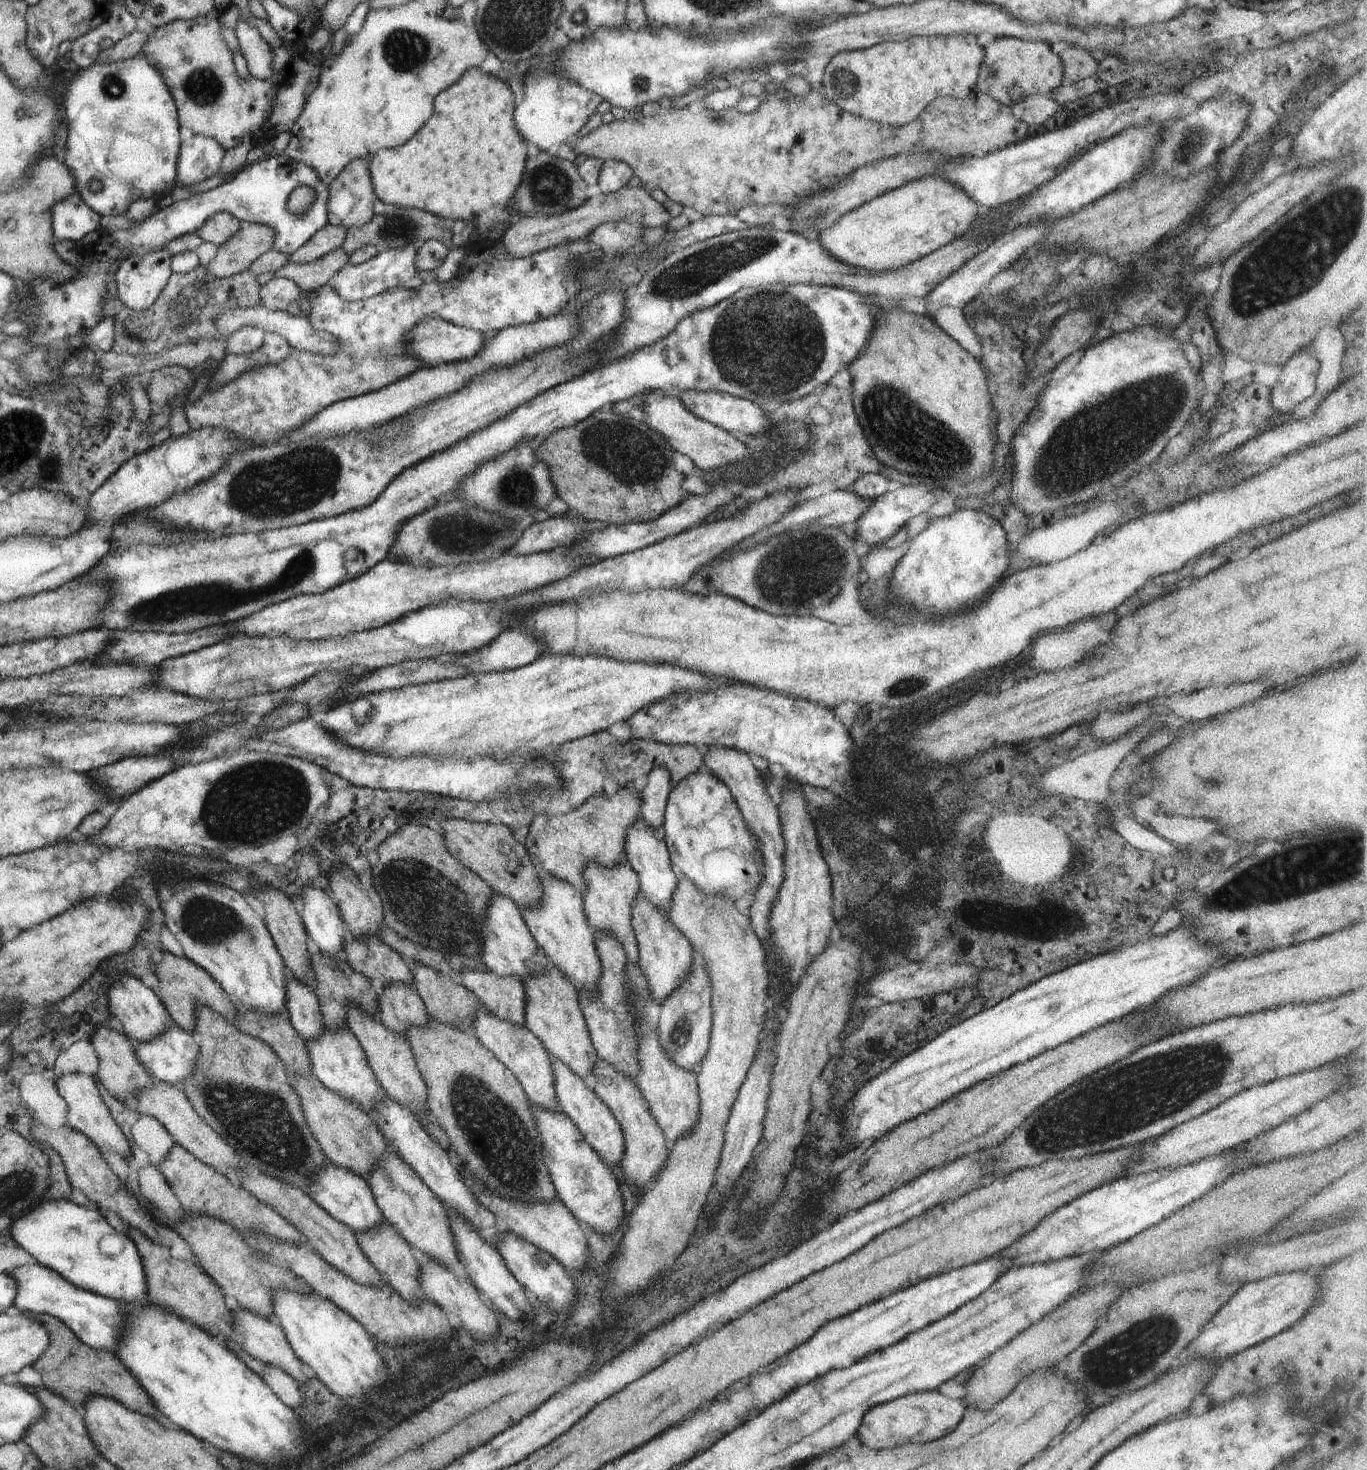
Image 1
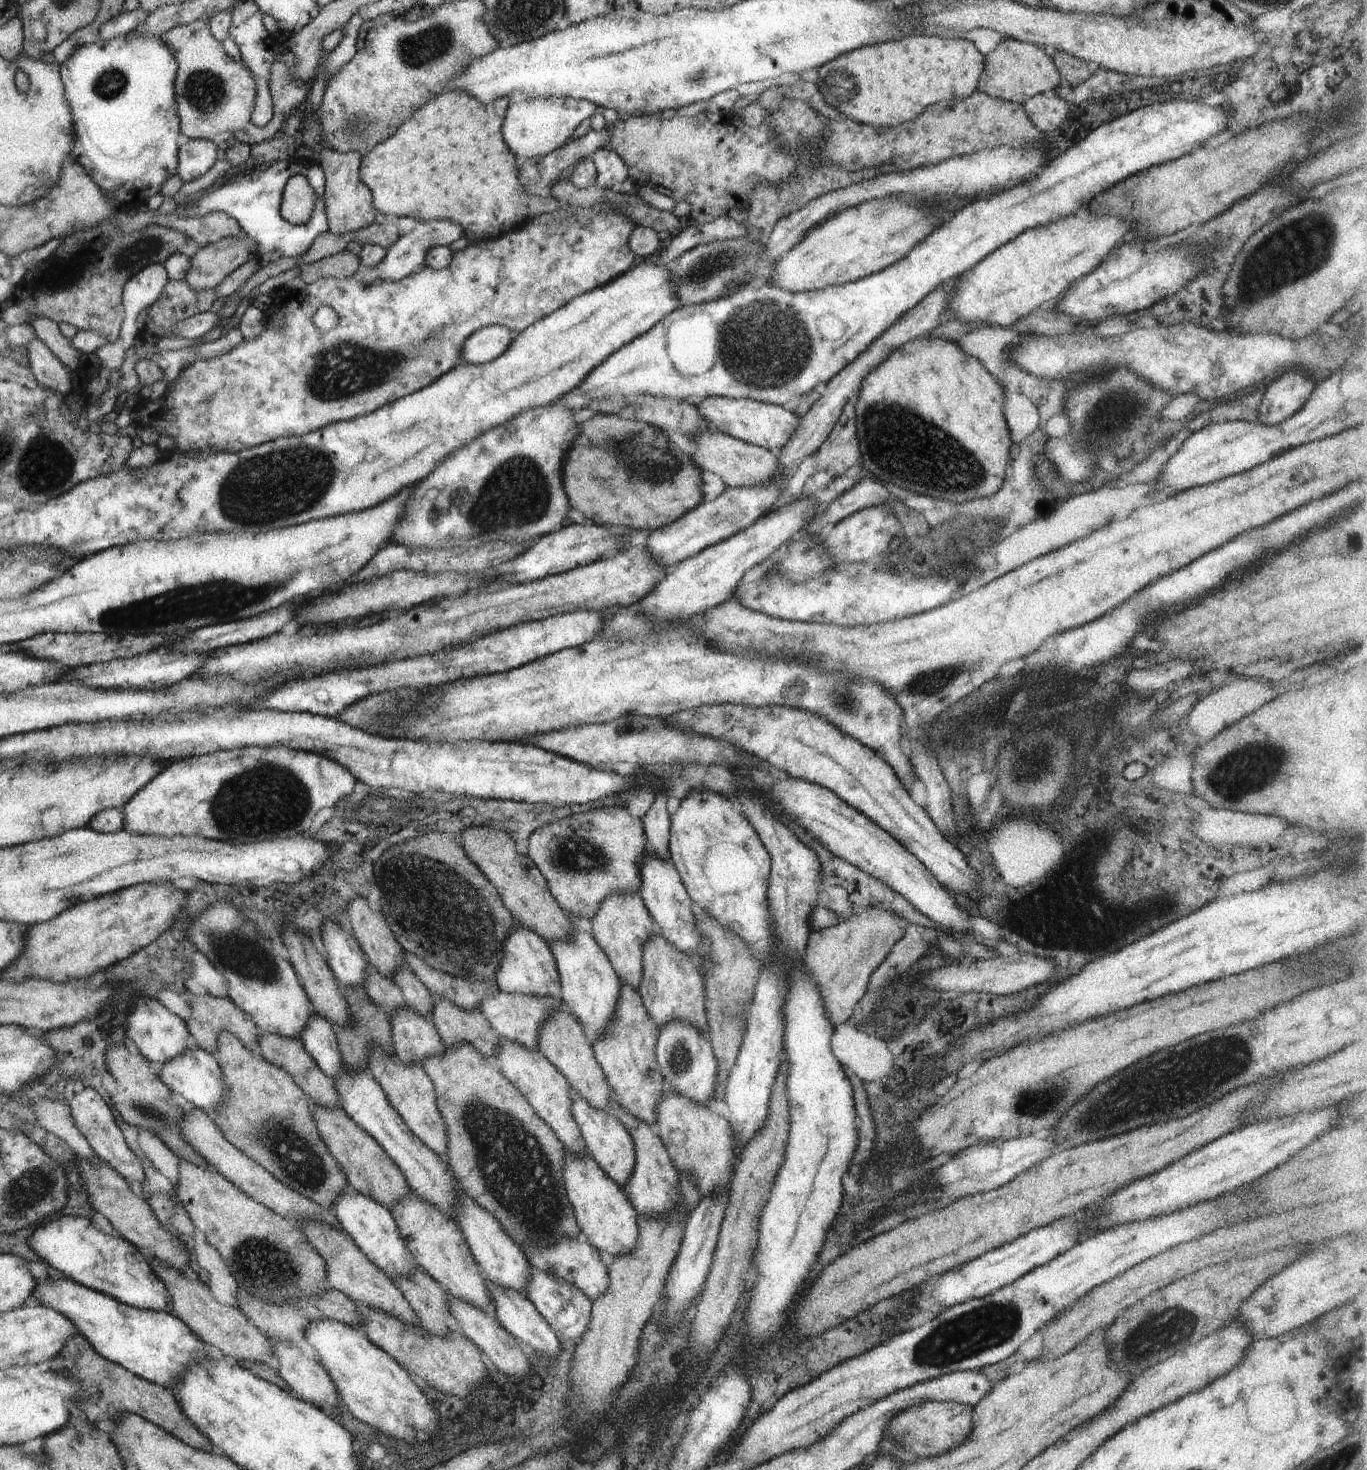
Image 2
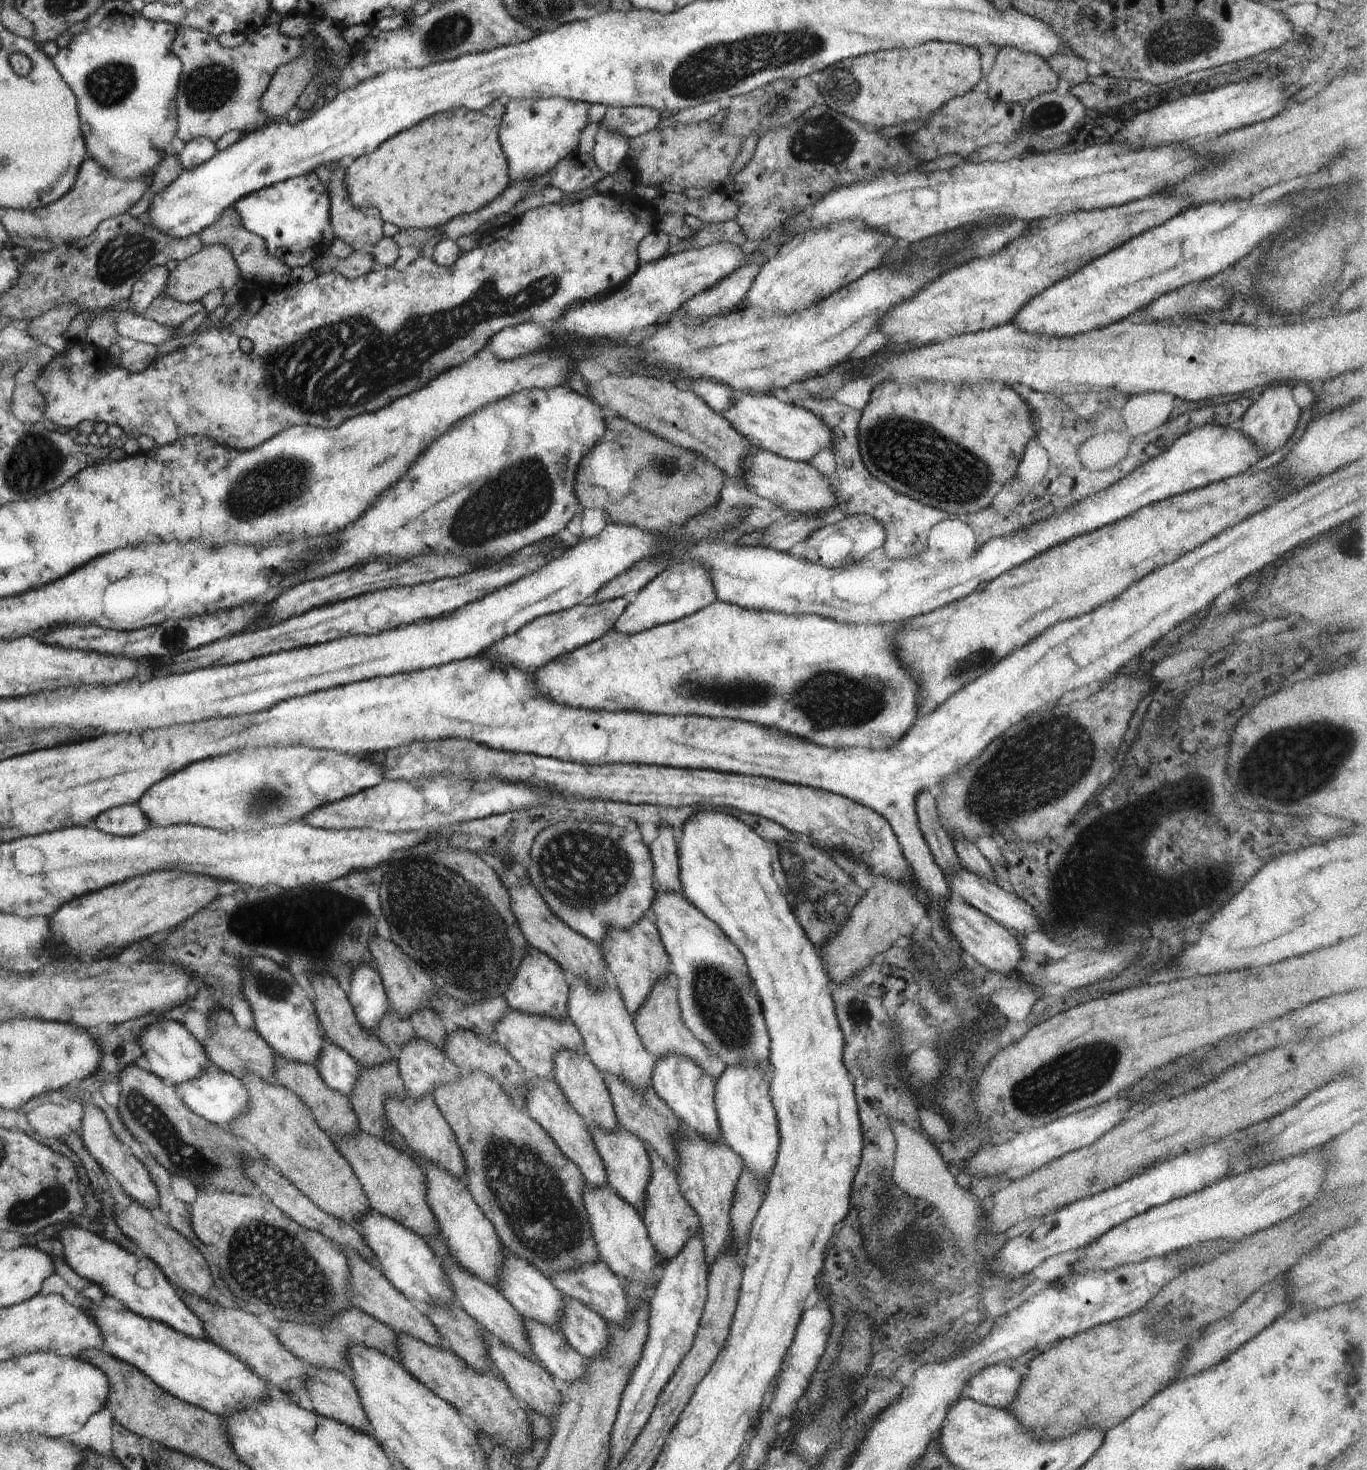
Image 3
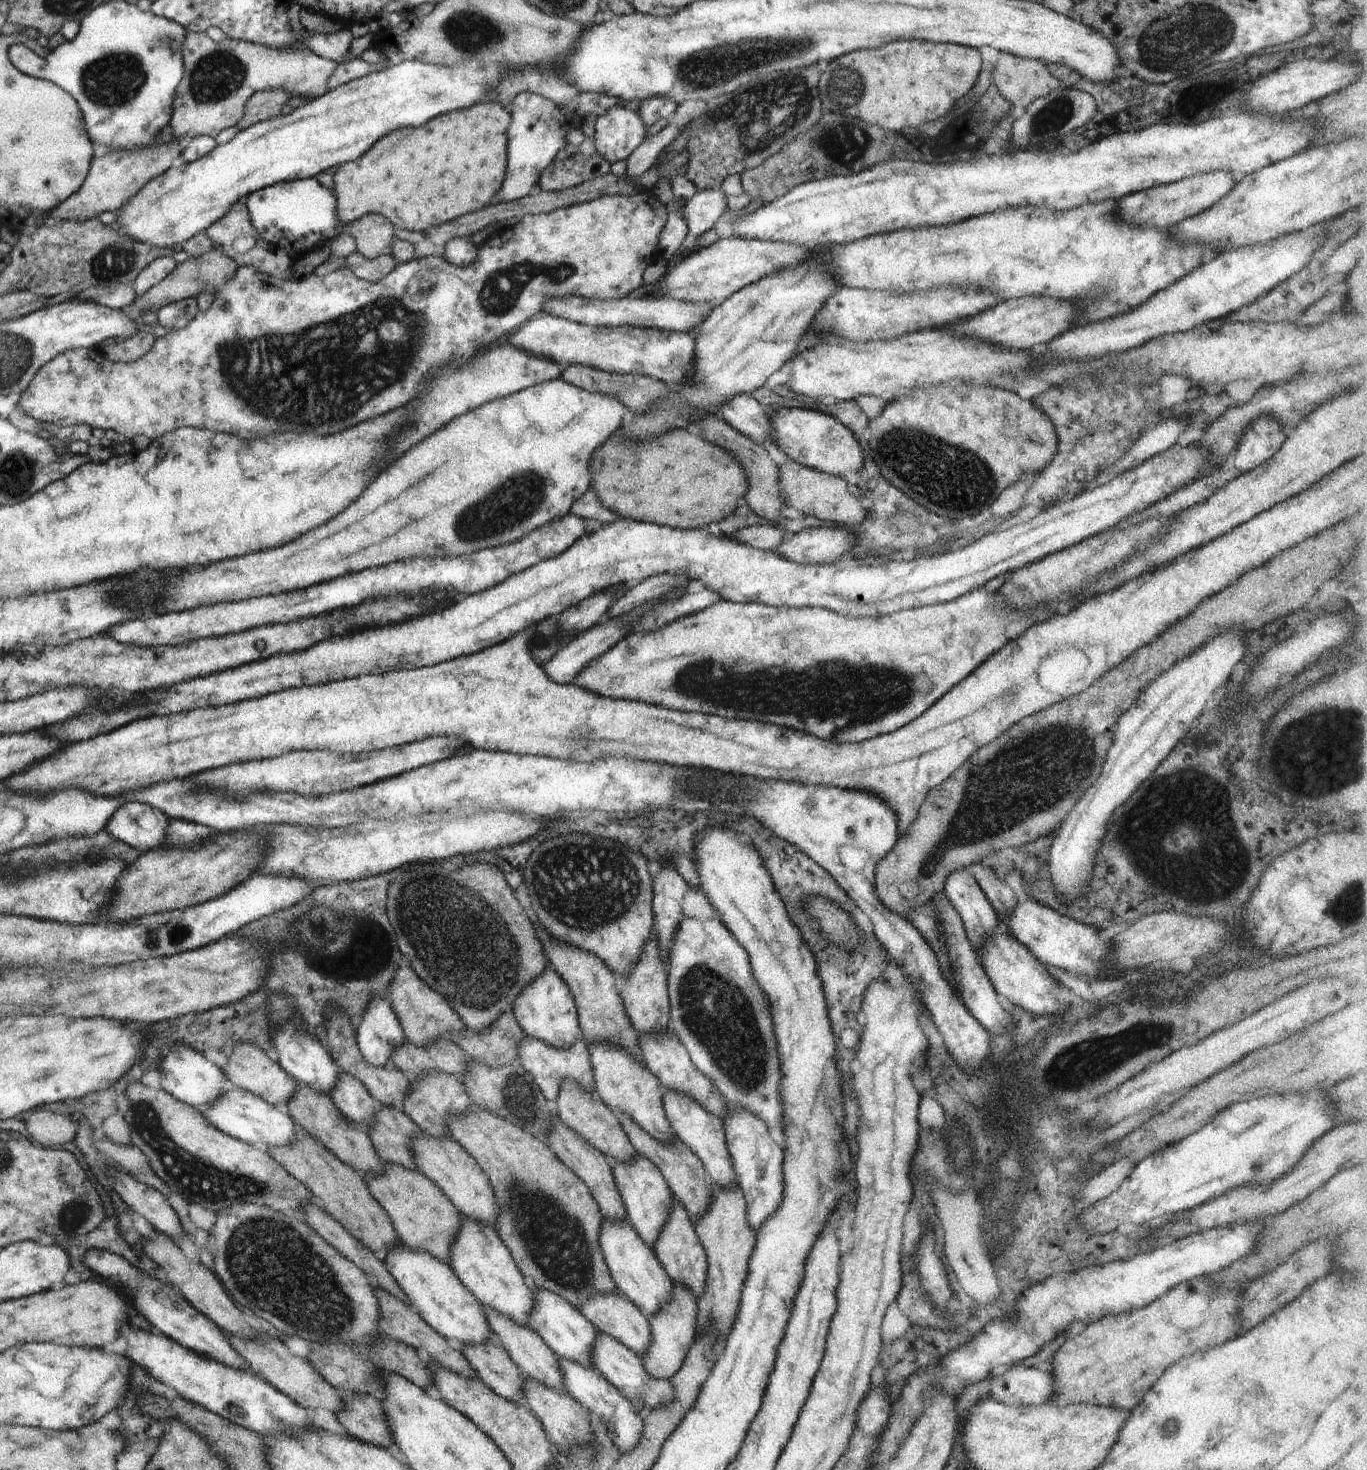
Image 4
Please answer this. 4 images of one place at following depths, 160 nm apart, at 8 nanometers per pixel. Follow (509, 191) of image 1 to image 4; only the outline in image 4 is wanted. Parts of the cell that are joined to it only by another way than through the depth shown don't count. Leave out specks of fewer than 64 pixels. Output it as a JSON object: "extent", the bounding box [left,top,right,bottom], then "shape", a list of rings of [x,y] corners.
{"extent":[332,102,512,232],"shape":[[[484,102],[432,118],[420,128],[408,126],[392,130],[370,146],[361,158],[341,165],[332,172],[334,190],[337,192],[336,218],[346,228],[368,214],[380,214],[388,218],[396,229],[424,232],[482,210],[500,191],[505,178],[510,122],[512,118],[502,105]]]}

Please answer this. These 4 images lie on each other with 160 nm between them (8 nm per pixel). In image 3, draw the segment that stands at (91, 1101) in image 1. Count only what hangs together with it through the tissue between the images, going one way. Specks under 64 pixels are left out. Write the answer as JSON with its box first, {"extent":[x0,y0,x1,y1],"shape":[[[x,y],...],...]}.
{"extent":[80,1101,159,1208],"shape":[[[84,1101],[81,1105],[84,1109],[80,1128],[80,1137],[83,1140],[83,1146],[94,1157],[94,1160],[96,1160],[102,1169],[112,1173],[112,1176],[122,1186],[128,1197],[142,1203],[145,1208],[148,1202],[153,1202],[155,1208],[158,1207],[159,1194],[150,1178],[149,1172],[132,1153],[128,1152],[128,1148],[118,1140],[118,1137],[111,1129],[111,1124],[107,1119],[106,1113],[90,1101]]]}

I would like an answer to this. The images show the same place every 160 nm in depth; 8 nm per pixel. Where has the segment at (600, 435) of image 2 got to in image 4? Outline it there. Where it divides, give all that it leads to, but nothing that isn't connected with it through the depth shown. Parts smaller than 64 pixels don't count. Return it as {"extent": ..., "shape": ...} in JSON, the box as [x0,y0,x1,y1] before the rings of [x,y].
{"extent":[589,428,750,530],"shape":[[[674,428],[674,430],[666,432],[666,434],[662,434],[660,438],[652,438],[652,440],[648,440],[648,442],[642,442],[642,444],[632,444],[632,442],[628,442],[619,429],[611,438],[608,438],[600,448],[594,450],[589,462],[590,474],[592,474],[592,484],[590,488],[594,490],[594,494],[596,494],[596,498],[598,498],[600,504],[604,504],[608,510],[620,514],[622,519],[653,523],[662,527],[671,527],[678,530],[705,529],[708,528],[712,522],[718,523],[724,520],[724,518],[728,518],[730,514],[736,512],[736,509],[739,507],[738,501],[745,498],[746,492],[748,492],[748,488],[750,488],[748,478],[746,478],[746,474],[744,474],[740,462],[738,462],[730,452],[726,452],[726,450],[722,450],[720,446],[708,442],[708,438],[704,440],[699,434],[695,434],[684,428]]]}

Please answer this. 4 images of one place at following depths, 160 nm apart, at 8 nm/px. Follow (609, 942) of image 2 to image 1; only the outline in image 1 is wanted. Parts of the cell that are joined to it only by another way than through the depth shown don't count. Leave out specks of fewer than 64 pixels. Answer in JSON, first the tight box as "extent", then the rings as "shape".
{"extent":[582,861,640,963],"shape":[[[590,861],[583,870],[585,887],[582,890],[584,912],[589,924],[596,931],[608,931],[620,941],[624,947],[627,960],[633,963],[639,960],[639,946],[632,926],[632,903],[635,896],[640,893],[640,883],[636,871],[624,863],[613,867],[605,867]]]}

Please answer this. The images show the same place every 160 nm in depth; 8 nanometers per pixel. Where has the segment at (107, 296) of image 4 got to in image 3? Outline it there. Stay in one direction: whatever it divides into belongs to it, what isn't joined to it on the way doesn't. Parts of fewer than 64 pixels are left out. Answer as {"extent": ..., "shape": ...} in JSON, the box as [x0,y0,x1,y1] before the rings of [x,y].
{"extent":[26,305,80,344],"shape":[[[62,305],[50,309],[42,316],[34,317],[27,322],[26,332],[41,344],[46,344],[50,336],[58,336],[66,332],[69,318],[80,312],[77,305]]]}

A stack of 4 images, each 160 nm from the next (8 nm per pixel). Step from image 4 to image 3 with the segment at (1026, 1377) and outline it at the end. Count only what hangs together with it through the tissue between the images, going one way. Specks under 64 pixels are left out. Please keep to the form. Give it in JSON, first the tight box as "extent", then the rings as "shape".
{"extent":[960,1363,1021,1409],"shape":[[[1004,1363],[988,1365],[967,1380],[960,1397],[1004,1409],[1018,1392],[1021,1378],[1013,1368]]]}

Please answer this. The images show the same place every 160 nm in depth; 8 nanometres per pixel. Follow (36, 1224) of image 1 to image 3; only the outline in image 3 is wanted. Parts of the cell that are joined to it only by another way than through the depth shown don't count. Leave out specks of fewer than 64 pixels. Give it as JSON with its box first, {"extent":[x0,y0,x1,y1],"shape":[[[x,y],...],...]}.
{"extent":[57,1224,208,1339],"shape":[[[74,1224],[62,1228],[57,1239],[63,1244],[64,1262],[76,1276],[96,1284],[106,1296],[116,1298],[126,1306],[126,1309],[137,1315],[163,1322],[186,1336],[208,1339],[200,1319],[184,1304],[174,1286],[153,1260],[144,1255],[137,1258],[136,1255],[121,1249],[113,1241]]]}

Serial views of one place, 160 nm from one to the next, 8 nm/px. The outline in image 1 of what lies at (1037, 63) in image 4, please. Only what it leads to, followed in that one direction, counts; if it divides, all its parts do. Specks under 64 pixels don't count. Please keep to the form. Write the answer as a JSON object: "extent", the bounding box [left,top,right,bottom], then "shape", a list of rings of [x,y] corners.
{"extent":[976,37,1063,107],"shape":[[[1000,37],[986,45],[985,60],[980,68],[976,91],[991,96],[996,102],[1011,107],[1027,96],[1049,95],[1062,84],[1063,64],[1048,43]]]}

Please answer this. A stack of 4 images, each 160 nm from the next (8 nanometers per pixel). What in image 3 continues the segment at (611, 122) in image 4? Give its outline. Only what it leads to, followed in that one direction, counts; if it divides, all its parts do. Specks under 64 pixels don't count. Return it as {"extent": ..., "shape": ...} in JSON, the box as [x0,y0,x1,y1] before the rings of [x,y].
{"extent":[593,122,629,176],"shape":[[[601,122],[595,136],[593,157],[605,176],[618,172],[629,149],[629,140],[620,133],[608,131]]]}

